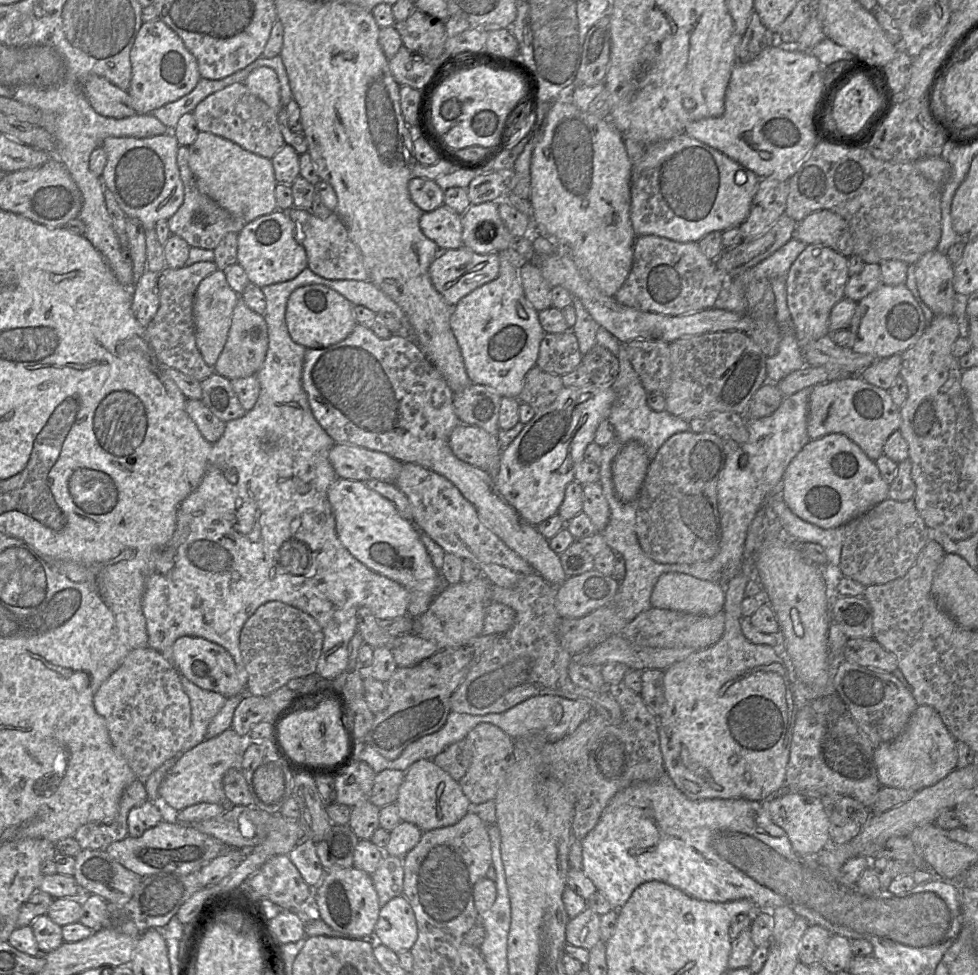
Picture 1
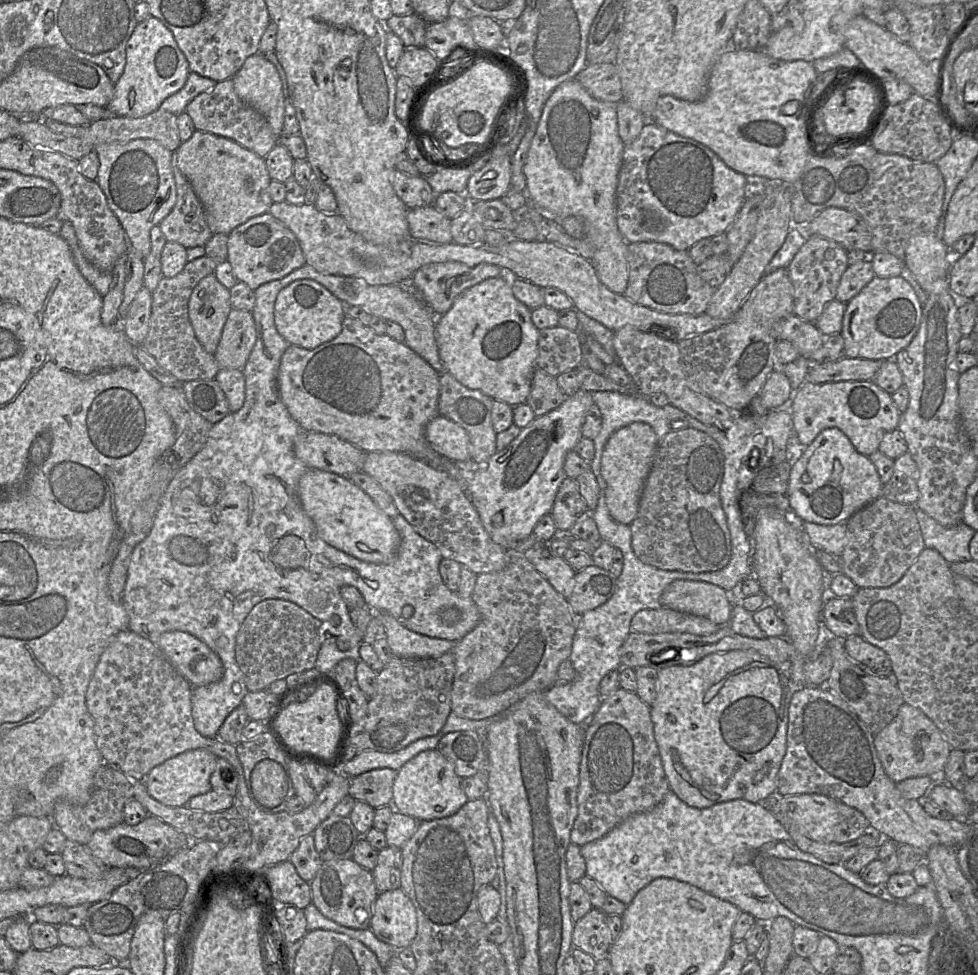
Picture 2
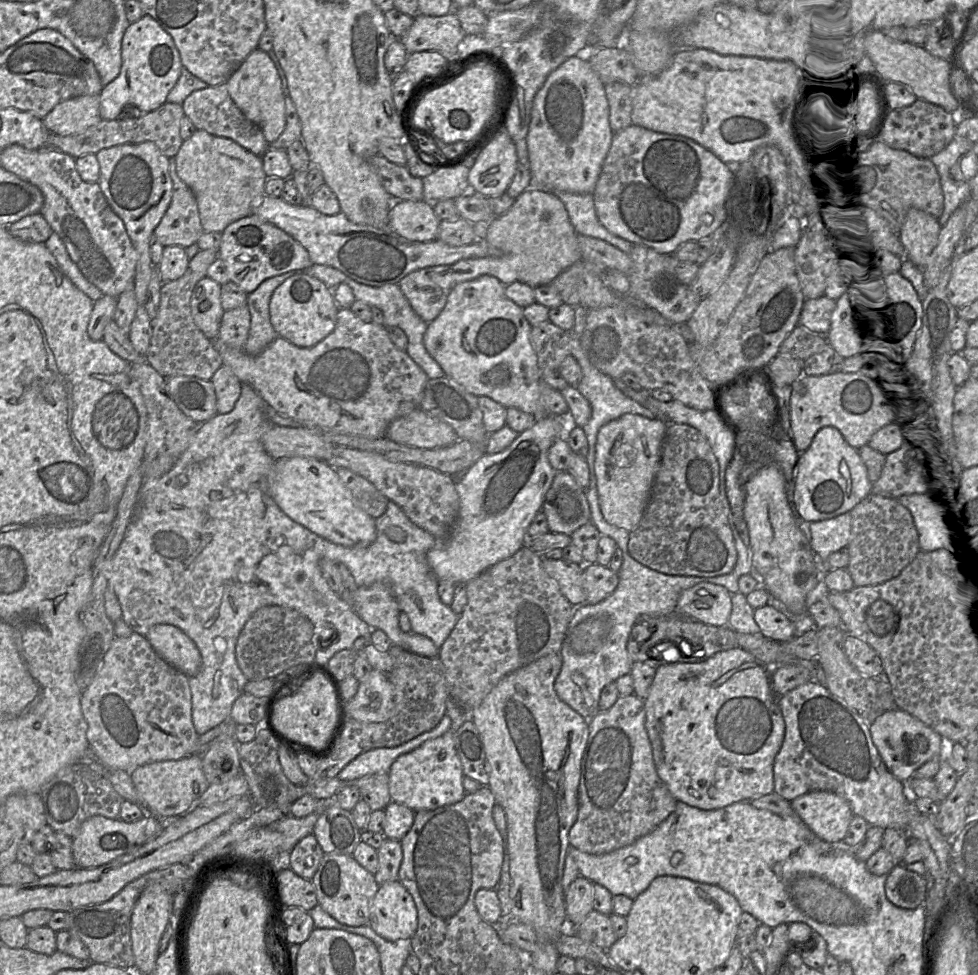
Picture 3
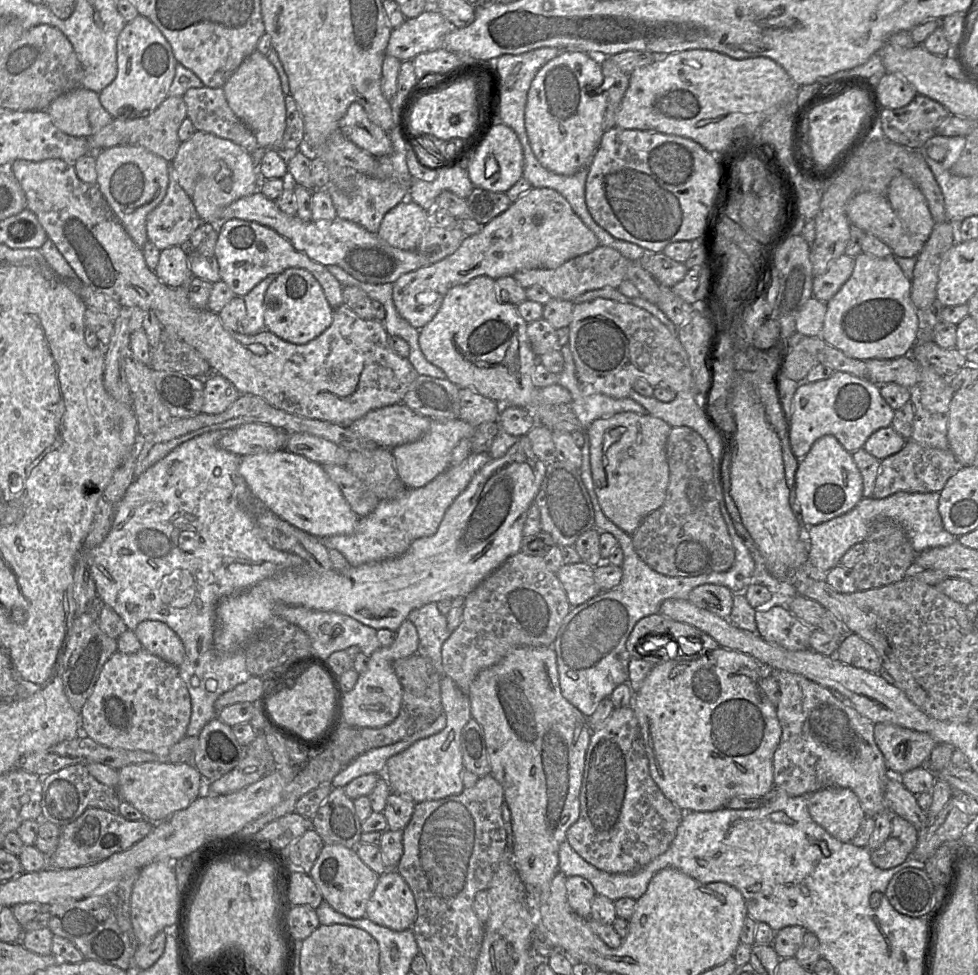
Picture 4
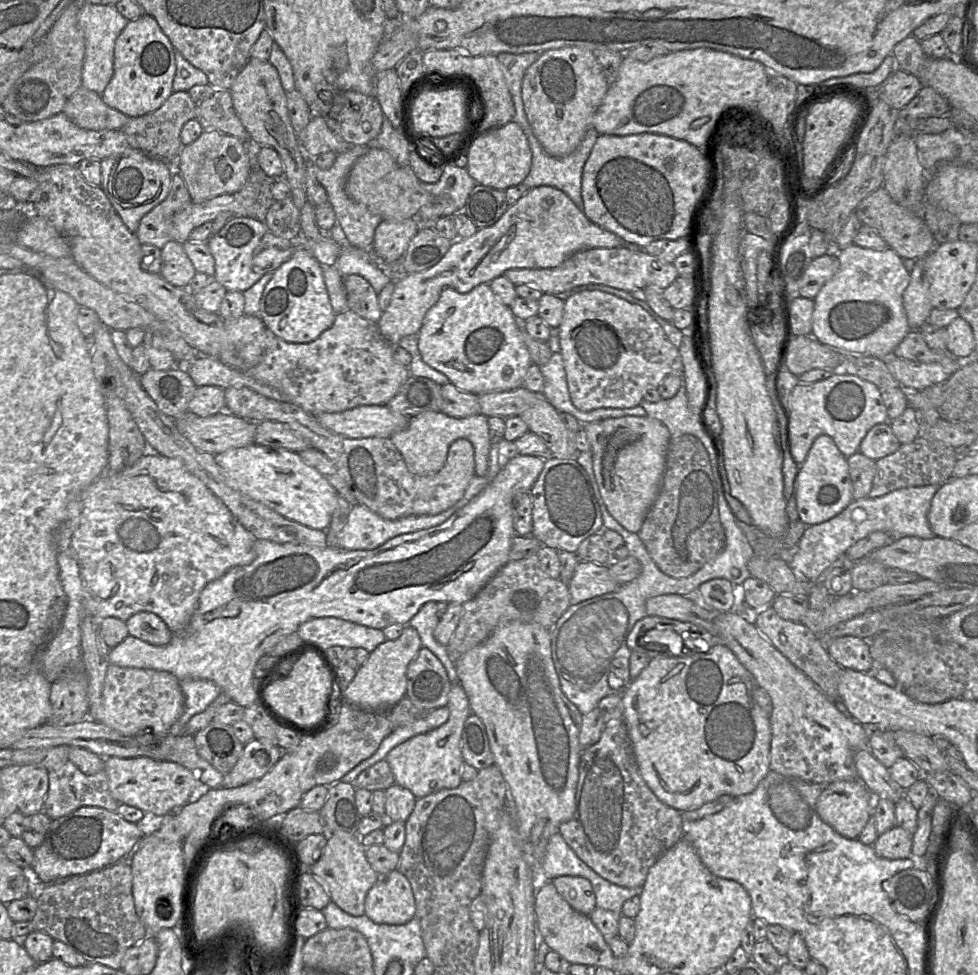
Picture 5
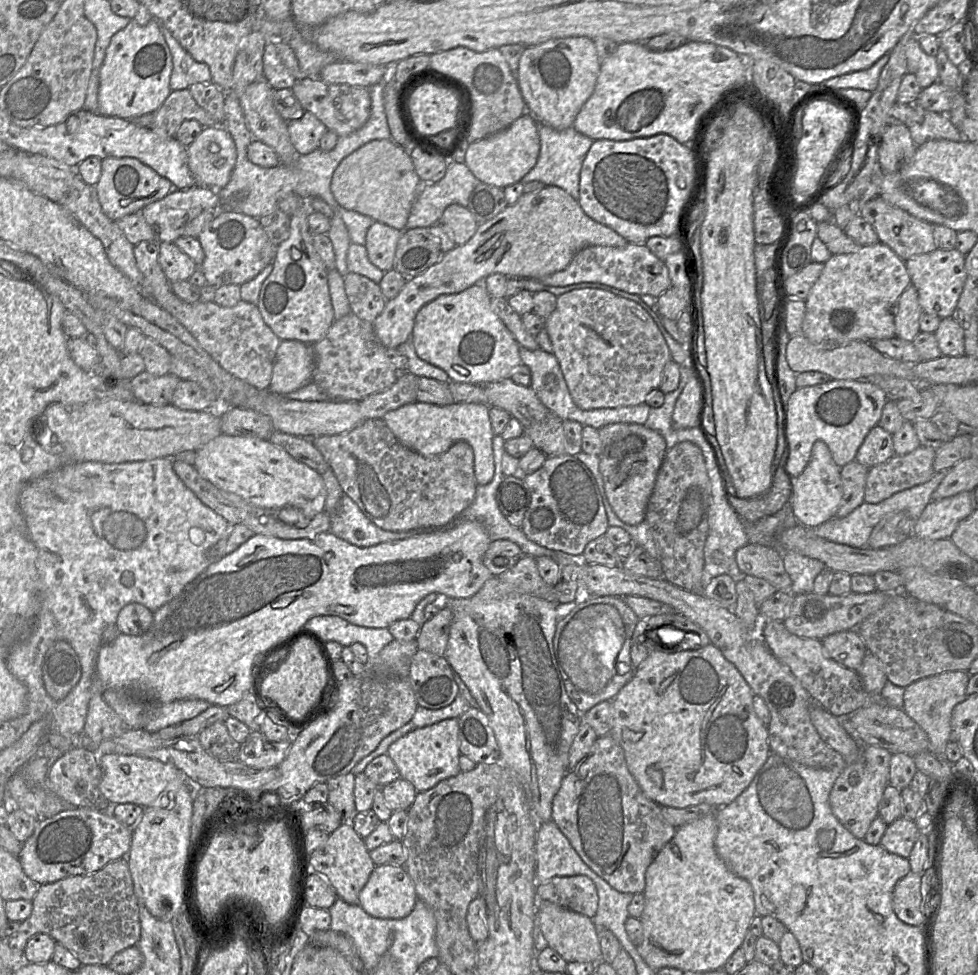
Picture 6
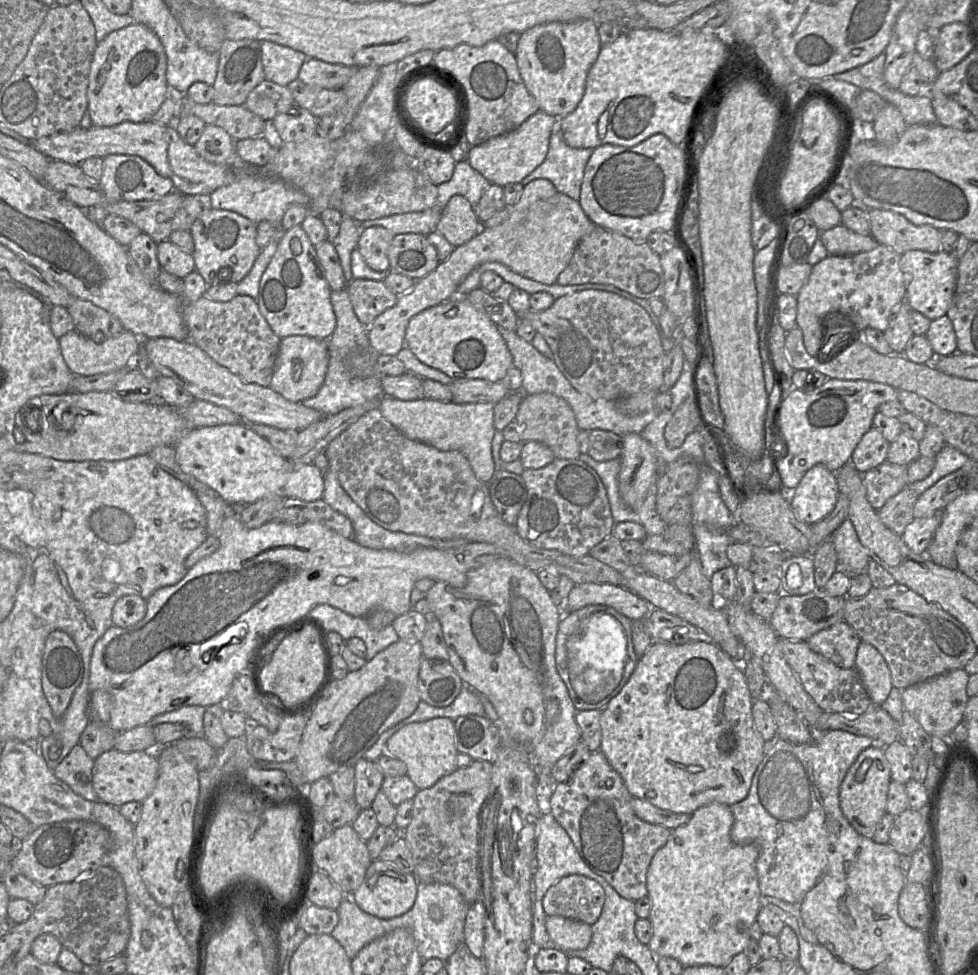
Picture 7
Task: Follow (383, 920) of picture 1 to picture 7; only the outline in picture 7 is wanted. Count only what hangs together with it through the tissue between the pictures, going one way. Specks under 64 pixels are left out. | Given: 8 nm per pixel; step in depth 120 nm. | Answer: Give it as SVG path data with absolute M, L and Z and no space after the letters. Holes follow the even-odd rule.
M373 860L361 885L350 895L363 911L381 919L391 919L408 912L414 905L418 892L418 879L413 873L403 872L397 866Z

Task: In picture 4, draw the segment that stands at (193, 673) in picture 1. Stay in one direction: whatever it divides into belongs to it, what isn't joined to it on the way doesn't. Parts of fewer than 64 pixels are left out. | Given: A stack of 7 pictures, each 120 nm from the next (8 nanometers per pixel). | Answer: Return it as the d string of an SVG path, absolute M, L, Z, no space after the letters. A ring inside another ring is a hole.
M145 620L138 624L134 633L143 649L151 654L177 667L183 662L184 645L178 635L165 623Z

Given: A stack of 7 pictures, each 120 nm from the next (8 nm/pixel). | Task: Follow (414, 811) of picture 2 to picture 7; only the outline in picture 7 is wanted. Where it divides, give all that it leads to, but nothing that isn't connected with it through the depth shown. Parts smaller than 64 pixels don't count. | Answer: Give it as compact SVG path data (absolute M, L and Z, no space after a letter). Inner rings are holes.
M437 717L405 725L387 740L385 751L405 763L407 775L418 790L429 788L458 768L454 720Z

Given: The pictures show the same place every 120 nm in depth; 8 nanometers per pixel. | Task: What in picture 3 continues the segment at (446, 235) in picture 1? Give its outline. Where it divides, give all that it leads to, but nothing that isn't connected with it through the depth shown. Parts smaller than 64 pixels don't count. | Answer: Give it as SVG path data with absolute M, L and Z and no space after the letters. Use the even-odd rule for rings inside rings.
M394 199L388 227L399 237L413 242L437 240L440 220L432 203Z

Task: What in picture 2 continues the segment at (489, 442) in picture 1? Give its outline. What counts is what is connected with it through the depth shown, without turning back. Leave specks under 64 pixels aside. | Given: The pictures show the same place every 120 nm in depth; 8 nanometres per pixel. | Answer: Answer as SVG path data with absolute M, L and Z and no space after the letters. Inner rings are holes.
M443 416L432 419L425 428L429 445L443 457L457 463L471 463L469 436L464 428Z

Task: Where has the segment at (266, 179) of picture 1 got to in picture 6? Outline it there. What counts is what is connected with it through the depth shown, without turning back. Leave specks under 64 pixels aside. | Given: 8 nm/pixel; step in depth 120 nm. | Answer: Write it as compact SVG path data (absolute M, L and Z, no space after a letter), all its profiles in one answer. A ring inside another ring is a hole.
M203 127L200 135L187 147L187 155L195 186L219 191L228 184L237 151L225 127Z

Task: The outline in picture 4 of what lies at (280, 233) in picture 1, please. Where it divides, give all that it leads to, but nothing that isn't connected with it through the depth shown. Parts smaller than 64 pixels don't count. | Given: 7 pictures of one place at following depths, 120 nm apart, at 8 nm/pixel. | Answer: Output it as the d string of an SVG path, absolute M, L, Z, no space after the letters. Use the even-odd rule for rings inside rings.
M233 218L219 224L214 255L219 265L221 280L237 296L244 297L271 274L281 274L289 268L302 268L317 279L333 309L344 305L344 287L328 271L327 267L313 261L305 253L297 250L286 238L259 223Z

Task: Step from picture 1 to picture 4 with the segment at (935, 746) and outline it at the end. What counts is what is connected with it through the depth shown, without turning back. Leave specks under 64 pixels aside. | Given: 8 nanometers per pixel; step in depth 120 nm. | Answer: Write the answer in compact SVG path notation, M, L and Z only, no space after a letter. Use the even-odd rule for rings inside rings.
M890 723L874 724L874 740L894 776L927 765L937 742L927 733Z

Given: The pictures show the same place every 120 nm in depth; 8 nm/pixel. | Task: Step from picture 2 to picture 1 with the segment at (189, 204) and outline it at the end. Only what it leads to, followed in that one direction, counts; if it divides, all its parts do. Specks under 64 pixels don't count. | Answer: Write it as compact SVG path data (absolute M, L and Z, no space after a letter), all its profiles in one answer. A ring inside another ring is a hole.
M180 145L177 151L177 165L183 183L184 199L180 208L167 221L167 224L171 235L181 237L190 247L214 250L228 233L239 233L248 223L245 223L242 218L232 215L199 190L188 161L189 147Z

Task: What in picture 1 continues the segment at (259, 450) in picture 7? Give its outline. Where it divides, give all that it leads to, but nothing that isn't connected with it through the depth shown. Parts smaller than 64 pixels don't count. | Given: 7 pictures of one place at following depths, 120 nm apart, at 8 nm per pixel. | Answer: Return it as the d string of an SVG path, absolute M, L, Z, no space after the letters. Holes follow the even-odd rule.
M338 477L328 489L328 500L335 516L338 538L346 549L369 569L401 584L408 590L410 594L408 615L415 619L424 614L441 589L442 575L434 567L425 545L411 523L400 516L390 500L368 488L361 481Z

